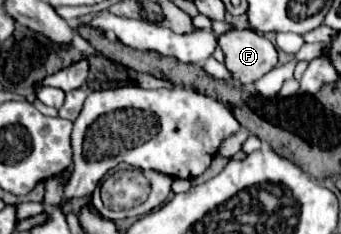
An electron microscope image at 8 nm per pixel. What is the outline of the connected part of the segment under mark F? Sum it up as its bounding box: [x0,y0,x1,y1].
[219,29,277,85]

